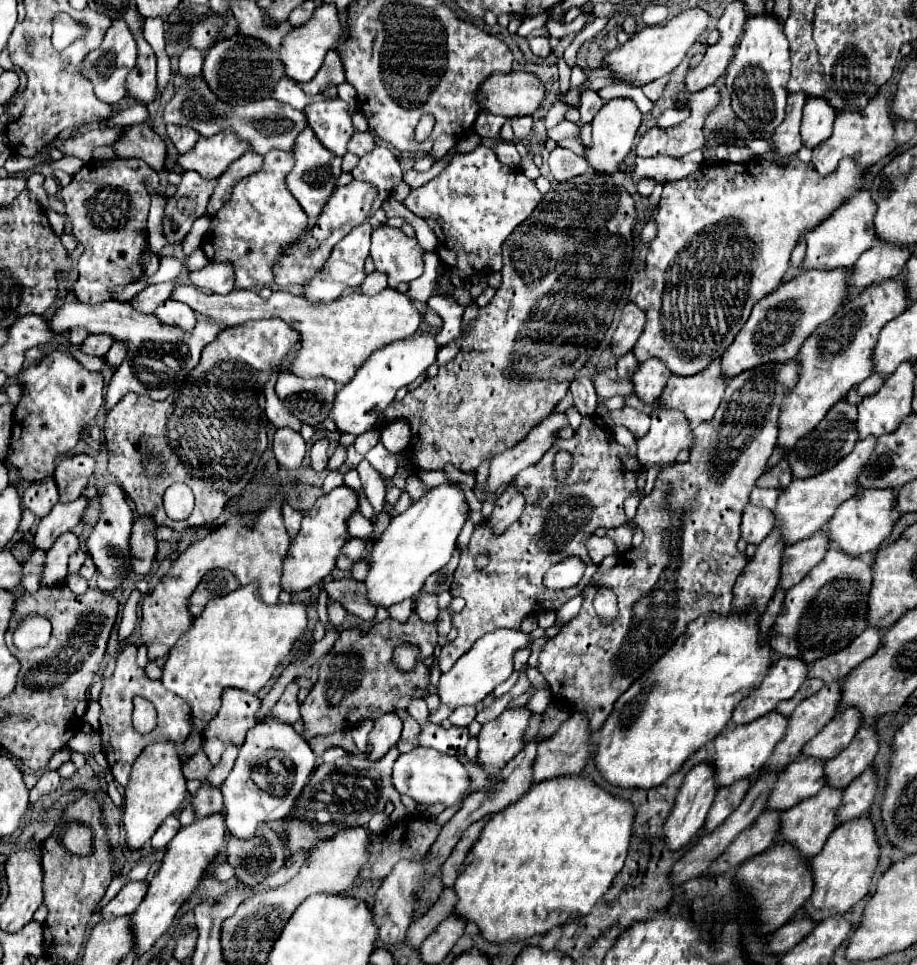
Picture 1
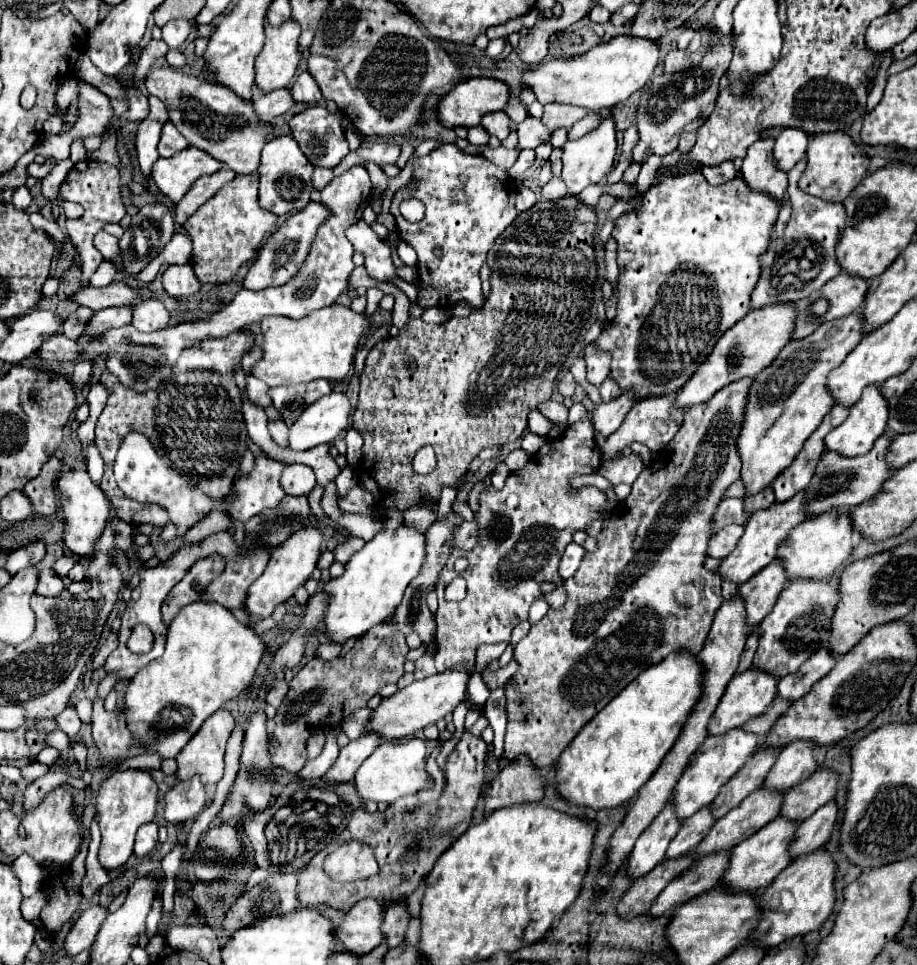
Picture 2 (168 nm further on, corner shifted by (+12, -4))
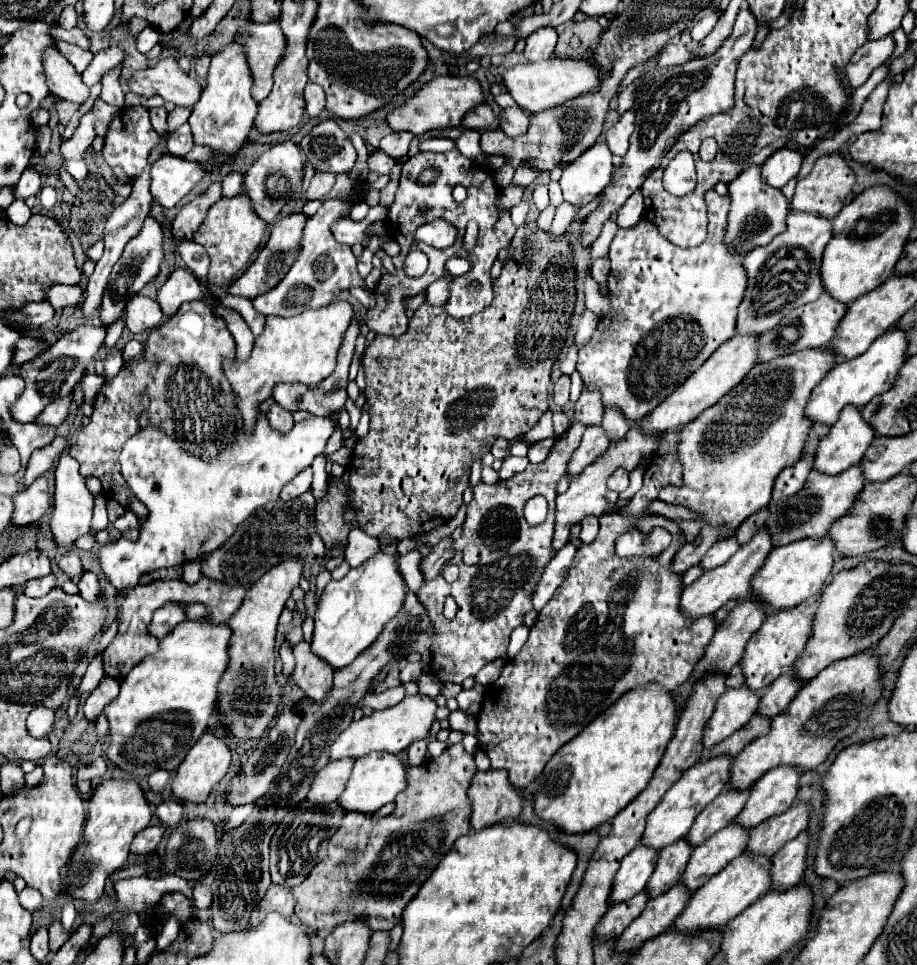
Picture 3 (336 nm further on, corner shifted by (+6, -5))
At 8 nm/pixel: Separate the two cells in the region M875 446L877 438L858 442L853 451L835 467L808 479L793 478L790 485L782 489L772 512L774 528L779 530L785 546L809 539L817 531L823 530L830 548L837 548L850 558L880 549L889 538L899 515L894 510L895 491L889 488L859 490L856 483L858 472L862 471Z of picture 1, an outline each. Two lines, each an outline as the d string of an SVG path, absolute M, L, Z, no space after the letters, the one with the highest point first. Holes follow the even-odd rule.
M867 438L858 442L853 451L841 459L835 467L808 479L793 478L790 485L786 489L782 489L772 512L774 528L779 530L780 539L785 546L809 539L817 531L823 530L830 516L834 515L838 504L850 499L850 496L858 494L856 476L858 472L862 471L870 454L873 454L875 446L877 446L877 438Z
M889 488L859 490L858 494L838 504L834 515L830 516L823 527L830 548L837 548L850 558L858 558L859 555L878 551L889 538L899 515L894 510L894 498L895 491Z

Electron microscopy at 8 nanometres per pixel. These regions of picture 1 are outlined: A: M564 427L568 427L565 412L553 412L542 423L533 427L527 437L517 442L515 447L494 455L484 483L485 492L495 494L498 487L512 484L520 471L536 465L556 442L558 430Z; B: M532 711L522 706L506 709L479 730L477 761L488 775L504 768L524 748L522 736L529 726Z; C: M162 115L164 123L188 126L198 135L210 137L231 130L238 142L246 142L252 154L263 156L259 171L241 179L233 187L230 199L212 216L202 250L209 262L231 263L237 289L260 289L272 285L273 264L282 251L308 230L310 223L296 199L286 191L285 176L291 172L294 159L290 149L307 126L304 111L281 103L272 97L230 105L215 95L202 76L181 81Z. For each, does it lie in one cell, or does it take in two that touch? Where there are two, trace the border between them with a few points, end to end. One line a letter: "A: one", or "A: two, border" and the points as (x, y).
A: one
B: one
C: two, border (289, 151), (271, 149), (263, 156)

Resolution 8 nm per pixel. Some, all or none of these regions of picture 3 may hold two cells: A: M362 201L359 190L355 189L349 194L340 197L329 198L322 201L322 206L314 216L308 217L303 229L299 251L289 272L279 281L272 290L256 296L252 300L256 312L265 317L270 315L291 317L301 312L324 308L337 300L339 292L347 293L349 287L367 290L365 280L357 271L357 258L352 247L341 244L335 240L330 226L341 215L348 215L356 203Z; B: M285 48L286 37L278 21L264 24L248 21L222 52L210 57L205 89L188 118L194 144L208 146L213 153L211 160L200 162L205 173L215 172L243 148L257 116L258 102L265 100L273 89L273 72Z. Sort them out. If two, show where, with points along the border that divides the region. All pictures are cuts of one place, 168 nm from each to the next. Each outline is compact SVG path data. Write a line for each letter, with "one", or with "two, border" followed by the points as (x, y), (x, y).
A: one
B: two, border (235, 38), (242, 46), (253, 79), (250, 94), (257, 103)

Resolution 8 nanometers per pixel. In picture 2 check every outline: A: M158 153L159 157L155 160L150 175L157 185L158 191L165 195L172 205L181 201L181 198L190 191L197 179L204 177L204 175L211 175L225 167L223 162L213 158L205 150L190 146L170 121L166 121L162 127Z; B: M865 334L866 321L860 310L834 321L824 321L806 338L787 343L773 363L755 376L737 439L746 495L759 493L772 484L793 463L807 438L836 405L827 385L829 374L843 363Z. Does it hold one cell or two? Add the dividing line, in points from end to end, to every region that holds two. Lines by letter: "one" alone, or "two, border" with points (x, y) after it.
A: two, border (189, 146), (170, 156), (159, 156)
B: one

